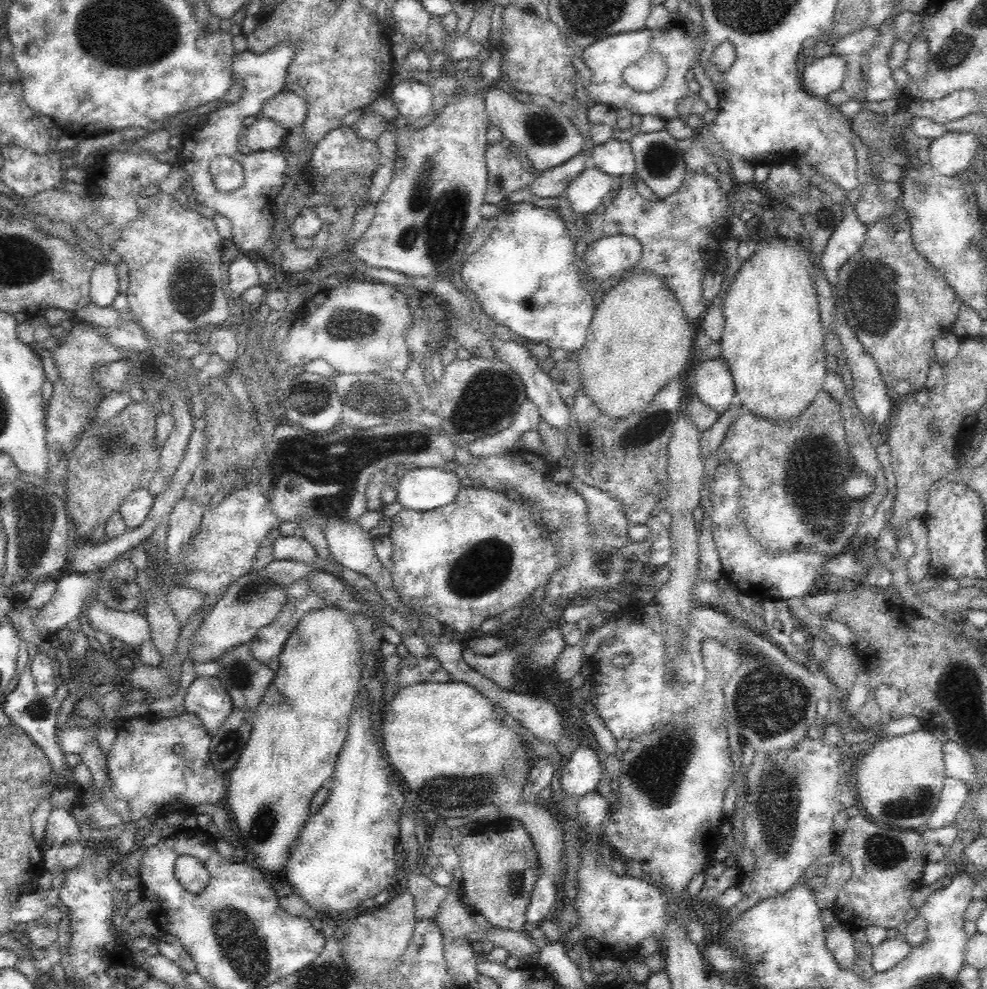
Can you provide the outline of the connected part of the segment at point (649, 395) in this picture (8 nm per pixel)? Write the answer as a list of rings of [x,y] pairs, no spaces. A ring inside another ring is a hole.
[[[638,271],[618,281],[600,302],[597,300],[584,346],[576,353],[579,374],[575,379],[580,379],[584,393],[605,415],[615,419],[628,418],[631,414],[642,412],[657,392],[689,366],[698,329],[698,324],[688,321],[682,305],[662,277]]]

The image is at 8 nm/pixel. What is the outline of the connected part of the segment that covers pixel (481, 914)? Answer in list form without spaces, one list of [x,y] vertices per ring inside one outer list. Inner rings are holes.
[[[499,815],[486,819],[465,836],[455,851],[460,859],[456,887],[468,899],[476,918],[495,928],[527,930],[525,917],[542,867],[532,837],[523,824]]]

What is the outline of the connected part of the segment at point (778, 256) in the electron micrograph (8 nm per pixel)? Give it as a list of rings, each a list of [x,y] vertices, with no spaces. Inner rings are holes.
[[[784,238],[775,239],[765,247],[762,247],[756,254],[748,257],[745,263],[739,268],[735,274],[733,283],[725,292],[722,300],[722,310],[725,318],[725,326],[723,328],[722,338],[719,340],[722,348],[721,358],[725,360],[732,378],[734,381],[735,397],[740,401],[740,406],[744,412],[752,413],[756,417],[768,419],[770,421],[787,421],[800,416],[809,404],[816,400],[816,396],[823,389],[824,378],[828,372],[826,366],[826,351],[824,350],[825,343],[825,326],[820,320],[819,302],[817,299],[818,293],[814,289],[814,277],[812,277],[812,263],[808,258],[809,252],[803,249],[793,239],[785,240]]]

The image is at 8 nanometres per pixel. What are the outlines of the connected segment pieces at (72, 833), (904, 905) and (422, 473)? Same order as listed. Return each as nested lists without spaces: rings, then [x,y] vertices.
[[[62,808],[52,809],[47,818],[44,840],[48,846],[82,840],[79,824],[73,813]]]
[[[859,814],[847,820],[846,829],[836,839],[835,845],[837,844],[841,854],[853,869],[851,877],[842,886],[836,897],[833,908],[835,917],[849,929],[865,930],[868,926],[880,926],[887,930],[898,928],[911,908],[912,892],[922,886],[920,880],[922,880],[922,873],[928,862],[924,852],[926,841],[922,840],[920,831],[879,825]]]
[[[408,468],[399,480],[397,502],[412,511],[430,511],[451,504],[461,490],[457,474],[440,468]]]

